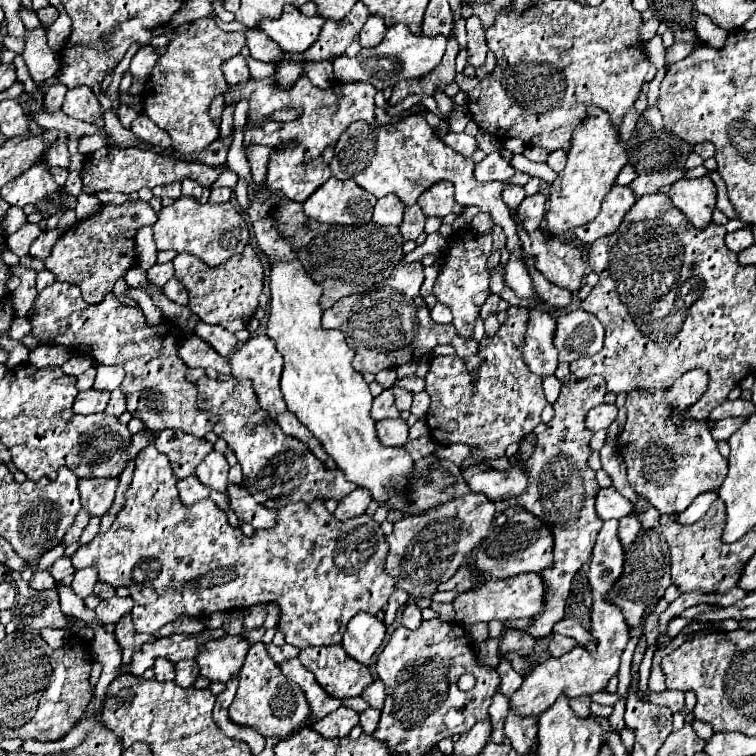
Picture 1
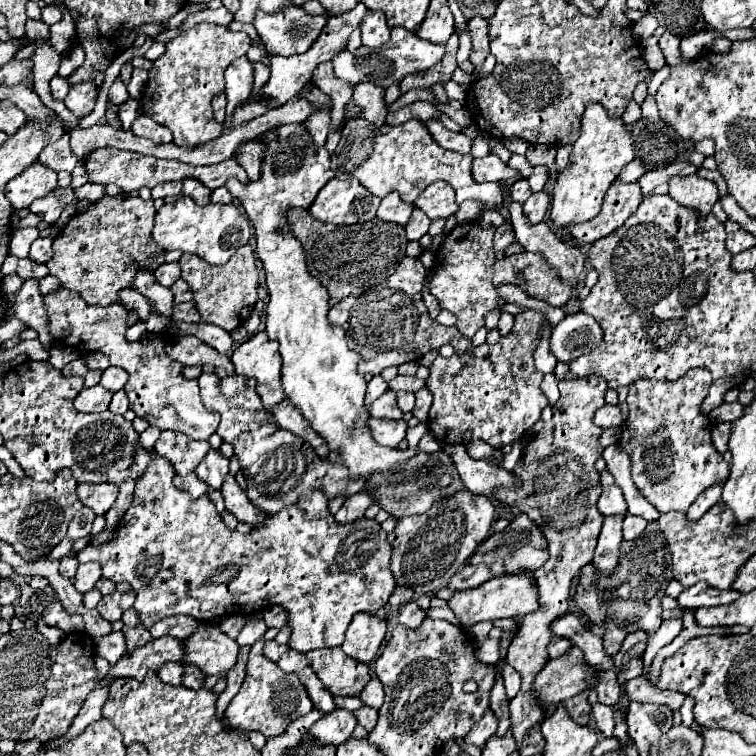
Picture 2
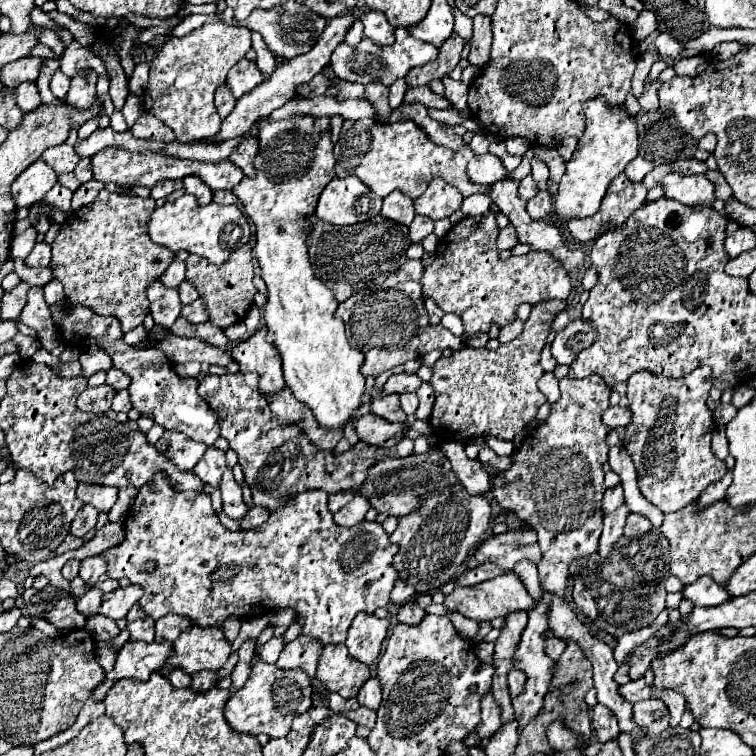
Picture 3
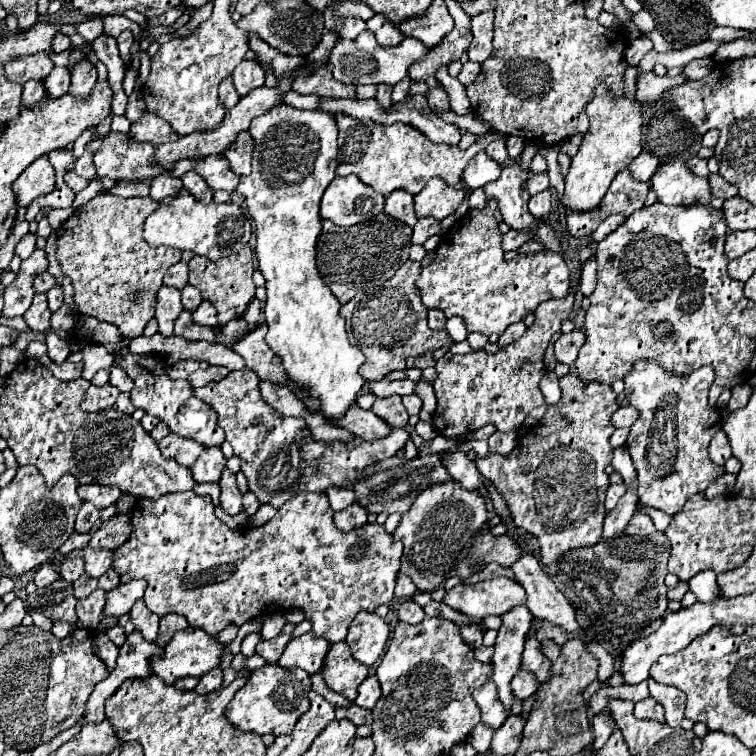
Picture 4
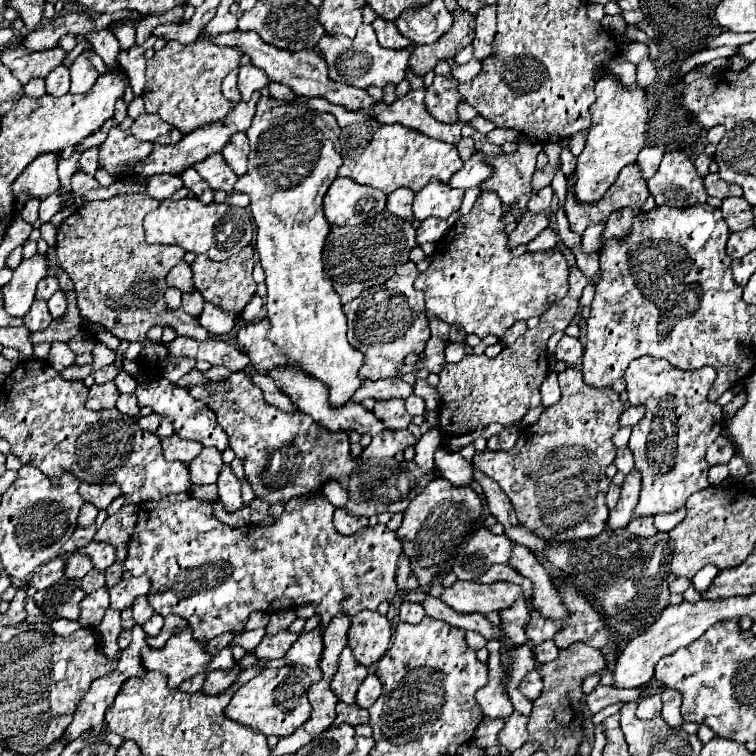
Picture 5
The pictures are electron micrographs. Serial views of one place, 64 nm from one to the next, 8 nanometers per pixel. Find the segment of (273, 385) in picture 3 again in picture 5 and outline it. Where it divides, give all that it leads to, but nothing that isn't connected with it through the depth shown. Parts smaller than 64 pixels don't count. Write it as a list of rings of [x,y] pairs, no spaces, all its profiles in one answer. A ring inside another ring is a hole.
[[[262,318],[258,322],[240,326],[236,332],[236,342],[246,350],[252,366],[260,374],[268,374],[272,368],[286,364],[286,358],[282,356],[282,352],[278,352],[278,348],[270,344],[268,330],[270,330],[270,320]]]

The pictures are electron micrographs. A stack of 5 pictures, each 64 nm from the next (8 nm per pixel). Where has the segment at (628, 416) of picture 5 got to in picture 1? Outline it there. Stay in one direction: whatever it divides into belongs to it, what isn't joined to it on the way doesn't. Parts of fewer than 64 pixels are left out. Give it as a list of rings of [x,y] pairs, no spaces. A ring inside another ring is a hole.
[[[600,404],[600,406],[596,406],[588,412],[586,426],[596,432],[596,430],[602,430],[602,428],[608,428],[616,420],[616,416],[618,416],[616,404],[612,404],[612,406],[610,404]]]

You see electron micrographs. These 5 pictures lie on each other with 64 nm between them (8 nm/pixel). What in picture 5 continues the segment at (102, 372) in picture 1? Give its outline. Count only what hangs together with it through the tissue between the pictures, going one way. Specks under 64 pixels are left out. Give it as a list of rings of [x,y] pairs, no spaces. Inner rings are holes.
[[[120,370],[120,374],[116,376],[114,384],[118,386],[118,390],[120,390],[122,394],[134,394],[134,388],[138,386],[138,384],[136,384],[136,380],[134,380],[130,374],[126,374],[124,370]]]

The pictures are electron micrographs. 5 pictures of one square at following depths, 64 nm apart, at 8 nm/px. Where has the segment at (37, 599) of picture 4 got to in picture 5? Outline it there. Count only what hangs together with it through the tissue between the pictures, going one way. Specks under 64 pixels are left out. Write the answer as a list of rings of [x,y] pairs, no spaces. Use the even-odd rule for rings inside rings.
[[[62,576],[58,582],[48,586],[46,590],[38,590],[34,594],[36,604],[42,612],[56,618],[78,620],[80,616],[80,602],[84,600],[86,592],[80,588],[80,580],[70,580]]]

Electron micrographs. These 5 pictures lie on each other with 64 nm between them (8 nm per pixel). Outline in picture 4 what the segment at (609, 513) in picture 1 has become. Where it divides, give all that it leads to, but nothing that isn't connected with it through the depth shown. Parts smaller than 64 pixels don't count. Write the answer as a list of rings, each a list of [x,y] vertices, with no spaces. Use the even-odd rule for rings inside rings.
[[[612,484],[606,492],[606,510],[612,510],[616,506],[616,502],[622,498],[624,492],[626,492],[624,484]]]

